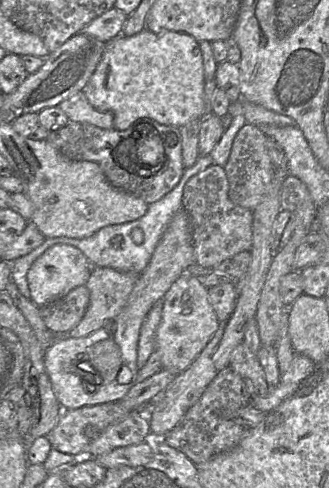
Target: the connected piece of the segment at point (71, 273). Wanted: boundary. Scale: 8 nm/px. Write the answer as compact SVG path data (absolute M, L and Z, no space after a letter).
M56 244L37 258L27 273L30 299L36 306L41 307L62 298L74 288L85 285L92 270L92 264L78 248L67 244Z

